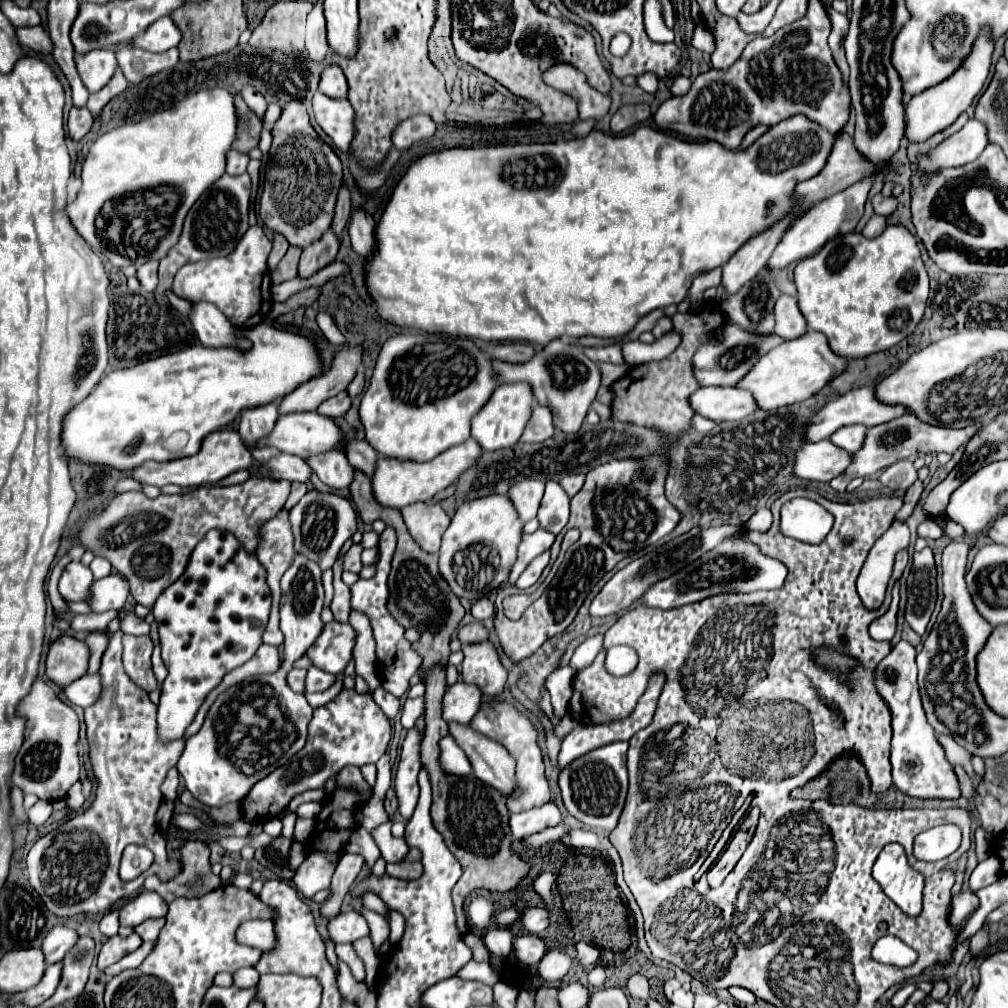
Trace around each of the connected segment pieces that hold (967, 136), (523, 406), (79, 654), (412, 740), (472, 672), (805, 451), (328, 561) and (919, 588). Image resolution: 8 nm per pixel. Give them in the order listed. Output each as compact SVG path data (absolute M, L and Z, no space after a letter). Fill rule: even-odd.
M968 120L960 132L940 142L928 154L918 154L918 168L924 174L934 174L946 168L974 162L986 148L986 126L978 120Z
M514 382L514 384L500 384L492 396L488 398L486 406L480 408L478 416L472 418L472 438L480 444L484 452L500 450L500 448L510 448L518 442L522 436L522 428L526 426L526 420L530 418L530 408L534 404L534 396L530 392L528 384Z
M62 634L54 642L50 642L46 654L46 674L60 688L70 684L70 680L76 680L78 676L84 676L86 664L88 664L88 648L82 640Z
M416 726L408 730L402 752L400 752L400 762L398 770L394 776L394 790L398 798L398 812L402 818L410 818L414 812L414 804L418 802L418 772L422 768L420 762L420 744L422 744L424 732L418 730Z
M490 640L478 644L462 644L462 680L478 684L486 696L498 696L506 684L506 668L502 666L496 646Z
M820 440L816 444L804 444L796 450L792 472L804 480L830 482L842 468L850 464L850 454L834 448L830 440Z
M308 490L300 498L300 502L290 510L294 550L298 554L304 554L306 558L314 560L322 570L328 570L336 562L342 544L348 538L352 538L352 534L356 532L356 522L358 522L358 516L346 498L342 498L334 492Z
M928 546L920 552L914 552L914 562L906 586L908 586L908 600L904 620L916 634L924 636L930 614L936 604L936 566L932 550Z

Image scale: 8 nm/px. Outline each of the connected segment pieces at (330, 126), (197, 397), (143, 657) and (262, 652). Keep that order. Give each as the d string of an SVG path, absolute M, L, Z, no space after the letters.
M322 92L314 94L312 104L314 104L316 122L322 126L322 130L332 138L332 142L342 152L348 152L356 130L352 104L348 100L328 98Z
M268 324L246 330L252 348L242 352L238 348L206 348L192 346L182 352L166 354L132 368L112 370L100 384L62 420L62 448L66 460L78 460L88 466L110 466L116 470L130 470L146 460L168 462L184 456L194 456L202 436L228 426L244 408L262 406L290 394L298 384L318 376L322 364L316 346L310 338L278 330Z
M128 634L124 636L124 656L122 656L124 670L130 676L130 680L146 692L162 688L152 672L152 662L150 662L152 650L154 644L150 636L128 636Z
M262 644L246 664L242 664L242 666L234 668L232 672L228 672L228 674L222 678L222 682L206 696L206 700L202 702L202 706L200 706L200 710L198 710L198 714L196 714L196 718L194 718L194 722L186 728L186 736L192 736L194 732L198 732L198 728L200 728L202 722L204 722L204 716L206 716L210 704L216 700L216 696L218 696L220 692L224 692L224 690L230 688L232 684L238 684L238 682L246 680L246 676L264 674L264 672L276 672L278 664L280 664L278 648L276 648L276 646Z

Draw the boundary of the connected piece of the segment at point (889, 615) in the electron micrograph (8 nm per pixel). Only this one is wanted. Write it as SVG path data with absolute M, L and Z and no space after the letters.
M896 602L890 604L888 612L880 618L876 618L872 624L870 624L870 636L874 638L874 632L880 640L890 640L896 632Z

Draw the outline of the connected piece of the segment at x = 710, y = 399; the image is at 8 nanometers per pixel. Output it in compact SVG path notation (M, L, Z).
M698 388L688 398L692 410L708 420L714 422L726 422L726 420L742 420L748 414L756 412L754 400L748 392L742 392L738 388Z

